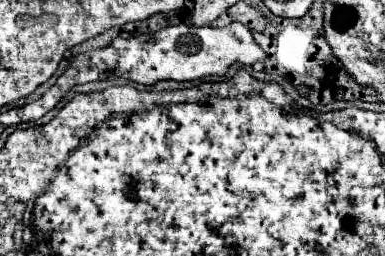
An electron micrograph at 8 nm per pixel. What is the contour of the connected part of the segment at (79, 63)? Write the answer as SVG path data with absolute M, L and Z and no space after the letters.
M181 23L181 25L165 27L157 33L135 35L129 39L117 37L107 47L75 55L67 71L57 79L57 83L45 95L21 107L21 121L41 119L65 97L65 93L71 87L79 83L89 83L89 81L109 79L109 77L125 77L129 81L137 81L145 85L151 85L161 79L193 81L193 79L203 79L209 75L225 75L227 67L237 61L241 65L253 65L257 61L263 61L265 57L267 53L253 39L251 29L245 27L243 23L231 23L227 27L195 27L195 25L187 27Z

